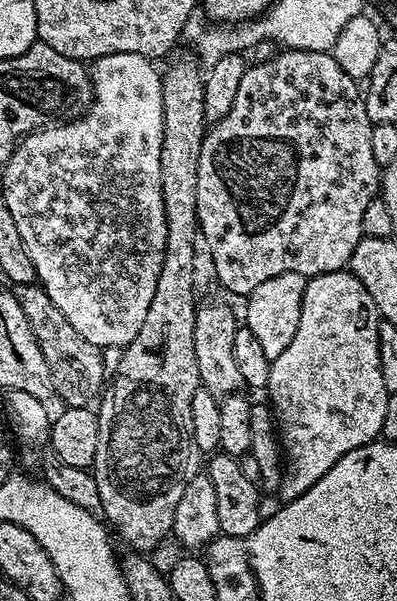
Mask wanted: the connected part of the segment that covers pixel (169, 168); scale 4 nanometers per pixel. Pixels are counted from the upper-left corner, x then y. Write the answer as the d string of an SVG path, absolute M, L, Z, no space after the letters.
M188 56L188 58L177 58L169 67L164 67L161 83L163 84L163 152L159 156L159 180L163 180L163 212L167 212L167 248L163 252L163 268L159 268L159 284L155 284L155 296L151 300L151 308L147 308L147 317L143 320L143 328L139 328L139 336L135 336L135 340L131 340L131 344L122 349L119 368L111 376L111 381L100 399L100 402L102 401L101 410L96 411L97 423L99 424L99 444L95 447L95 460L91 467L95 484L99 484L100 513L103 515L104 521L115 531L115 534L115 529L117 529L118 536L129 545L126 547L133 552L150 552L149 550L155 549L165 537L167 539L170 537L175 520L175 508L179 508L179 499L183 496L183 491L187 489L190 480L195 475L202 473L203 470L203 451L199 448L199 444L195 444L195 432L191 428L191 396L195 396L195 392L201 386L199 365L195 360L195 316L197 315L199 298L193 295L193 273L197 270L197 246L199 250L199 227L197 225L199 152L203 148L207 129L204 116L205 79L197 59Z

